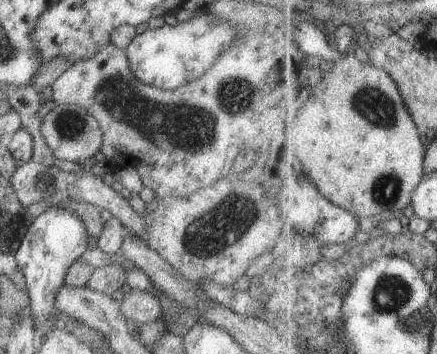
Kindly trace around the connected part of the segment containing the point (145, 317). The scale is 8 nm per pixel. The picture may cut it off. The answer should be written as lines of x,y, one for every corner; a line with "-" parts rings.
149,291
127,293
123,301
119,303
119,309
121,309
121,315
127,319
127,323
133,322
137,327
162,318
159,297

